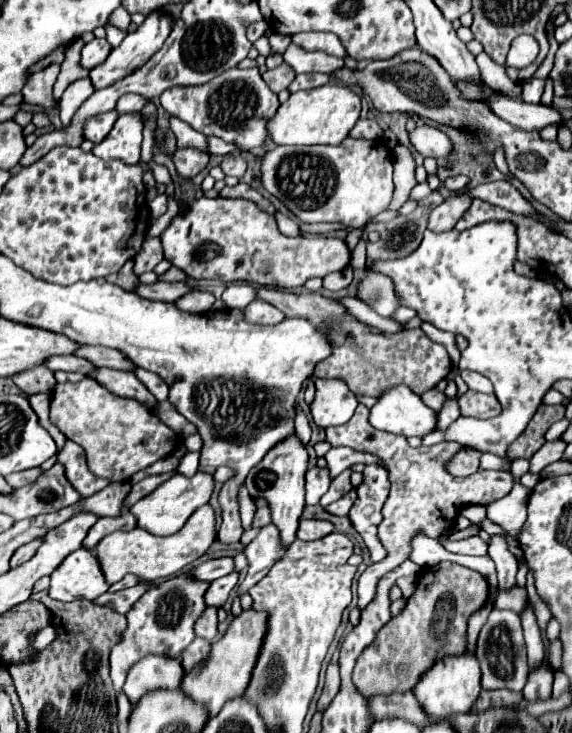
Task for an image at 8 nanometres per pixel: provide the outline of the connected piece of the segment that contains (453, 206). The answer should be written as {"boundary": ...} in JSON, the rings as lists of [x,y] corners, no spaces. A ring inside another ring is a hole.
{"boundary":[[[458,194],[448,200],[444,200],[440,206],[436,206],[430,214],[428,228],[432,232],[446,232],[452,230],[454,224],[464,216],[464,210],[472,204],[472,198],[468,194]]]}

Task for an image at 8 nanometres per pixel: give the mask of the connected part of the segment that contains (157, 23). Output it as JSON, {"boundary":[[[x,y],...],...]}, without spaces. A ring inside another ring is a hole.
{"boundary":[[[152,12],[152,14],[148,14],[148,18],[144,20],[144,24],[138,26],[136,32],[128,34],[128,36],[122,40],[120,46],[112,48],[110,56],[108,56],[100,66],[96,66],[96,68],[90,70],[90,80],[92,80],[94,88],[100,90],[100,88],[106,88],[106,86],[112,86],[112,84],[118,82],[120,78],[126,78],[128,74],[132,74],[138,66],[142,66],[152,54],[156,54],[156,52],[162,48],[162,44],[164,44],[164,40],[168,38],[170,30],[172,30],[172,18],[170,18],[168,14],[162,14],[162,12]]]}

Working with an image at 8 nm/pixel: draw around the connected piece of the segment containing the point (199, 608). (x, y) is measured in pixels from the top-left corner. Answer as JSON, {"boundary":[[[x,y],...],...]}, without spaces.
{"boundary":[[[182,574],[160,582],[160,586],[150,586],[144,592],[144,596],[126,614],[128,628],[110,654],[110,678],[114,682],[116,692],[122,690],[126,672],[140,658],[144,658],[146,654],[180,656],[182,650],[196,638],[194,622],[206,608],[204,592],[208,590],[208,586],[210,582],[196,582],[196,578],[188,578],[186,574]]]}

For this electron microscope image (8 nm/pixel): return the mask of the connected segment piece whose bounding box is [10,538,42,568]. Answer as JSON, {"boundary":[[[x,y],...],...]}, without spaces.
{"boundary":[[[40,538],[40,540],[32,540],[32,542],[20,546],[20,548],[14,552],[14,556],[12,556],[12,560],[10,560],[10,566],[12,566],[12,568],[14,568],[14,566],[20,566],[20,564],[26,562],[28,558],[32,558],[32,554],[36,554],[36,550],[40,548],[40,542],[42,542],[42,538]]]}

